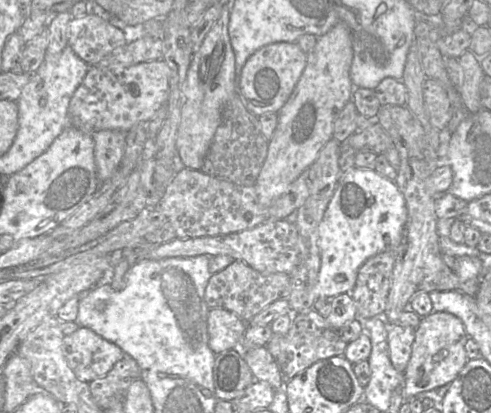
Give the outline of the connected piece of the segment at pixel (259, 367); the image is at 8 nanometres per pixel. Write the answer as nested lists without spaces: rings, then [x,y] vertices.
[[[265,346],[246,351],[244,359],[255,381],[267,382],[275,390],[284,386],[279,366]]]

